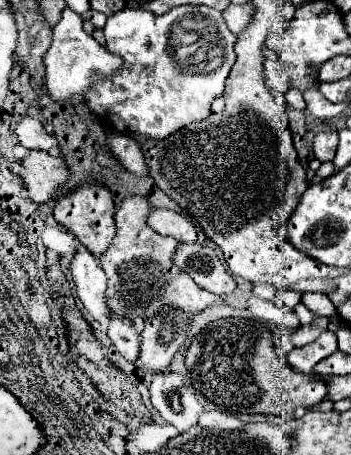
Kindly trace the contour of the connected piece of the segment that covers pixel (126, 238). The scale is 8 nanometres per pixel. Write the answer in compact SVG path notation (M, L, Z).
M145 197L123 199L121 209L115 213L117 233L109 249L99 257L99 265L109 279L107 303L111 309L111 317L151 319L163 309L175 309L193 315L201 313L207 307L223 303L221 295L203 291L181 267L173 263L173 255L179 247L179 241L155 235L155 231L151 231L145 223L147 211L151 211L151 205Z

